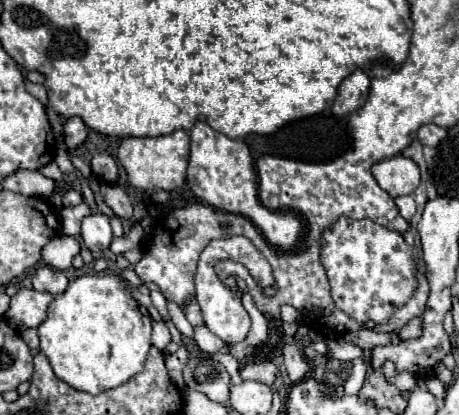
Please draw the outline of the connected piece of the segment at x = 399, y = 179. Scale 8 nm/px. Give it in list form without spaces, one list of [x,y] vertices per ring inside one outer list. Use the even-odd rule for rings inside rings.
[[[392,156],[388,160],[380,160],[372,166],[372,174],[382,190],[386,190],[392,198],[402,194],[412,194],[420,185],[418,164],[406,156]]]

